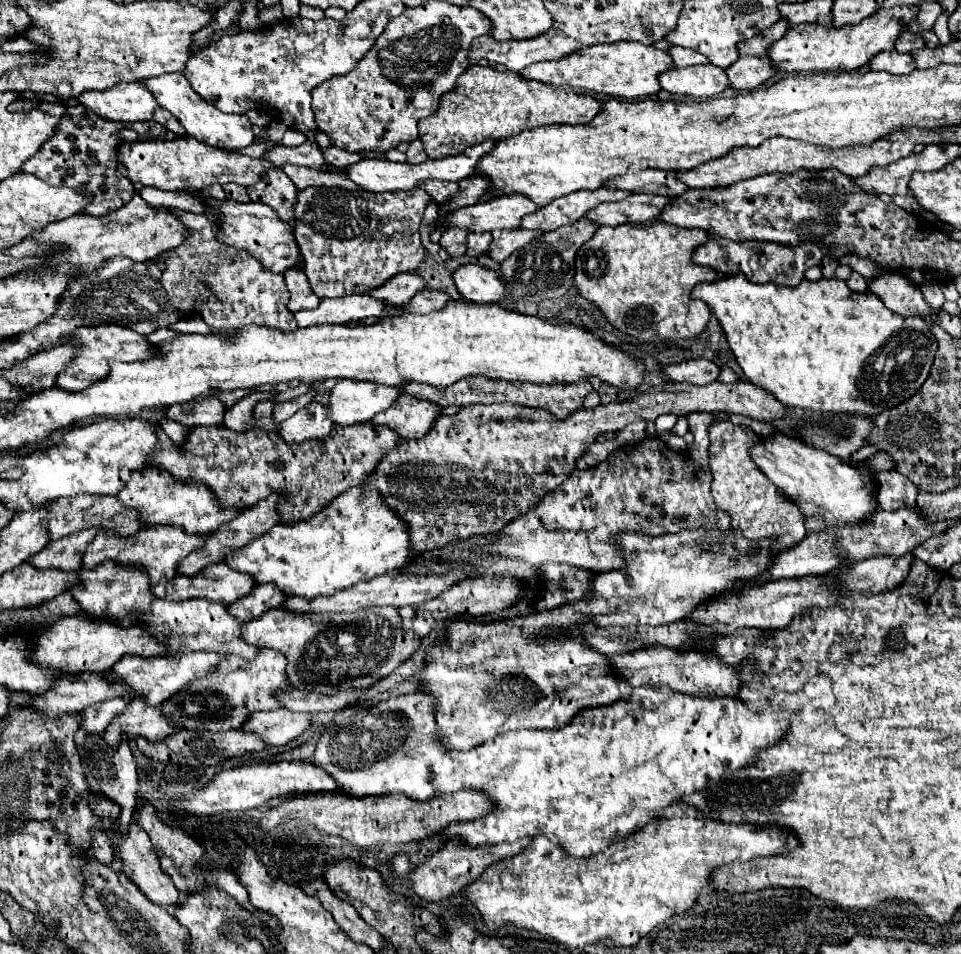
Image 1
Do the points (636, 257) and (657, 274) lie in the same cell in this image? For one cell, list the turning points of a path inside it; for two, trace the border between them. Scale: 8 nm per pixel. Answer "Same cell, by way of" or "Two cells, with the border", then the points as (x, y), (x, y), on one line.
Same cell, by way of (637, 273)

